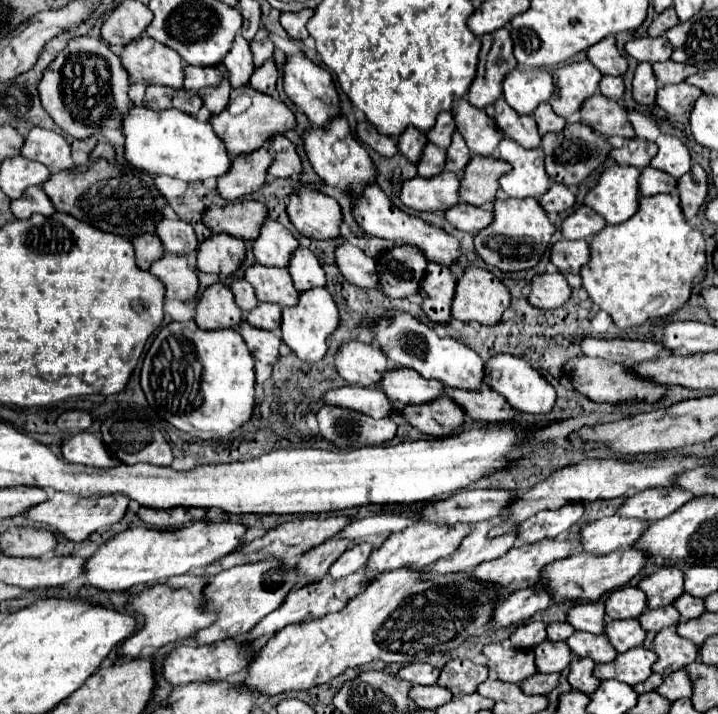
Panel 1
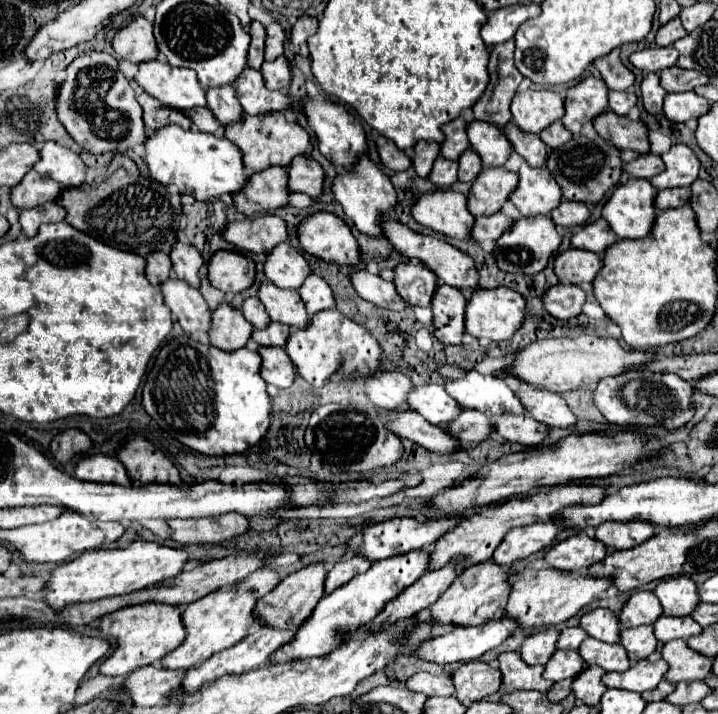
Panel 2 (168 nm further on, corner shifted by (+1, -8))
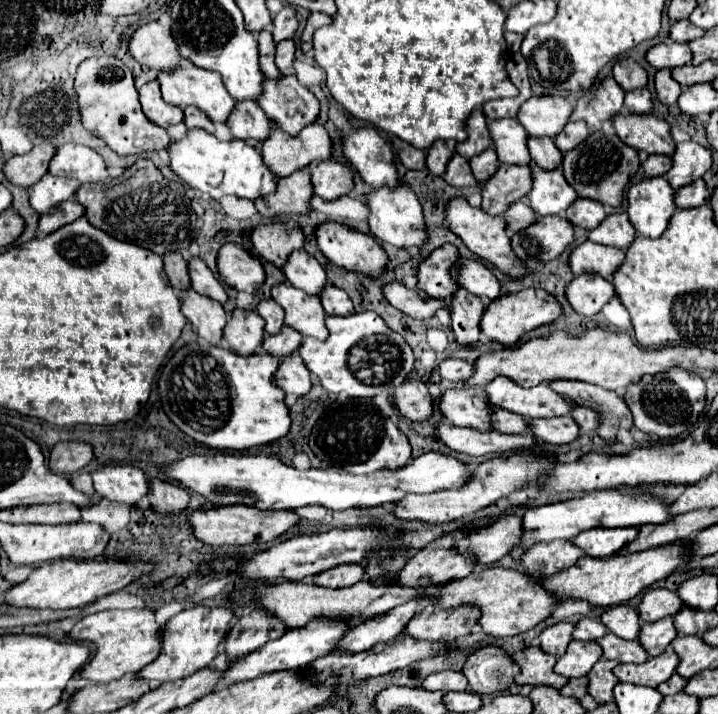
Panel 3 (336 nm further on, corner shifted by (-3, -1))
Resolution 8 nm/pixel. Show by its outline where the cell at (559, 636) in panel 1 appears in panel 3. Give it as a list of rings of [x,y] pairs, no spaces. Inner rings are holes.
[[[584,618],[576,624],[574,628],[574,640],[598,640],[602,638],[604,634],[608,632],[608,628],[600,622],[600,620],[590,620],[590,618]]]

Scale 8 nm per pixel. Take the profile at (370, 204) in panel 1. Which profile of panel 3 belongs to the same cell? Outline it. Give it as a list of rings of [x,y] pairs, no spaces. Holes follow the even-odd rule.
[[[460,260],[458,270],[454,270],[452,274],[458,280],[458,284],[474,296],[480,296],[488,302],[502,296],[498,278],[478,260]]]

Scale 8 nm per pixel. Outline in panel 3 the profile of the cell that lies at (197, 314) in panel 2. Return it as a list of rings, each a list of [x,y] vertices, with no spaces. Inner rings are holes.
[[[190,288],[186,290],[186,298],[182,300],[182,314],[192,322],[194,332],[204,342],[218,346],[224,340],[222,328],[226,324],[226,312],[220,302],[200,296]]]

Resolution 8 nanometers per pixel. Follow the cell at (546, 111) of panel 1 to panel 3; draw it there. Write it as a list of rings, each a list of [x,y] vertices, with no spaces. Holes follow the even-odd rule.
[[[568,122],[566,128],[554,138],[554,144],[562,150],[568,152],[570,148],[576,148],[578,144],[582,144],[582,140],[586,140],[588,130],[584,122]]]

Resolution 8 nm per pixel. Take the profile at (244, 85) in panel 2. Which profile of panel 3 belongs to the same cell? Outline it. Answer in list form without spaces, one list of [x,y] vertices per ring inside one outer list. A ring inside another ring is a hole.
[[[284,76],[282,80],[266,78],[258,104],[266,116],[290,136],[298,136],[298,132],[316,122],[320,114],[320,102],[310,90],[300,86],[296,76]]]

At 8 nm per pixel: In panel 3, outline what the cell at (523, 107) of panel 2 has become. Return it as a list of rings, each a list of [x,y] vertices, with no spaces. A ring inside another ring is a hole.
[[[532,96],[522,104],[518,122],[530,136],[554,138],[570,120],[572,110],[572,104],[562,96]]]

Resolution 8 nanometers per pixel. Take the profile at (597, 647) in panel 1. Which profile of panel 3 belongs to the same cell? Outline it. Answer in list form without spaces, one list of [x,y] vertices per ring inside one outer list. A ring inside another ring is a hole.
[[[612,632],[598,638],[596,642],[602,646],[604,658],[608,658],[608,660],[644,664],[650,658],[648,652],[644,652],[644,648],[642,648],[642,644],[638,640],[622,640]]]

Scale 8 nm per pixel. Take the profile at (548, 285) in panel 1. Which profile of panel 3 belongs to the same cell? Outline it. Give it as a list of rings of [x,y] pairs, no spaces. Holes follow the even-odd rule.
[[[582,274],[568,284],[566,296],[578,314],[594,316],[612,298],[616,298],[616,288],[612,282],[604,280],[602,276]]]

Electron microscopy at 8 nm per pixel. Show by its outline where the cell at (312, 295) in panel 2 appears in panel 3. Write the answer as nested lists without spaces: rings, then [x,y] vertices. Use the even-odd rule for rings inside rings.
[[[328,286],[322,292],[320,300],[322,300],[322,306],[324,306],[328,316],[350,316],[350,314],[354,314],[354,306],[352,306],[352,302],[344,290]]]

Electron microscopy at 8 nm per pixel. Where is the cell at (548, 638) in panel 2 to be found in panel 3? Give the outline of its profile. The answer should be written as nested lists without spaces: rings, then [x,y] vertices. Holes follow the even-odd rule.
[[[558,622],[554,626],[548,626],[540,634],[540,648],[548,654],[562,656],[566,652],[568,644],[572,642],[572,630],[574,630],[574,624],[570,624],[570,622]]]

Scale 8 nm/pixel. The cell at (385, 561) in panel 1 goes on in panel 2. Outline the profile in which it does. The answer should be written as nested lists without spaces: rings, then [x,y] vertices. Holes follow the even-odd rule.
[[[410,551],[410,553],[394,555],[394,557],[382,559],[378,563],[372,563],[372,567],[366,573],[356,575],[350,583],[346,583],[346,587],[338,587],[338,591],[324,595],[318,601],[312,615],[306,619],[306,623],[302,623],[296,637],[288,645],[280,647],[270,657],[270,661],[286,663],[292,659],[310,659],[310,657],[318,657],[318,655],[328,655],[332,649],[336,649],[340,645],[338,629],[348,627],[350,631],[354,631],[360,625],[366,625],[368,621],[372,621],[390,599],[400,595],[406,587],[410,587],[414,581],[418,581],[426,573],[428,563],[430,563],[430,553],[426,553],[426,551]]]

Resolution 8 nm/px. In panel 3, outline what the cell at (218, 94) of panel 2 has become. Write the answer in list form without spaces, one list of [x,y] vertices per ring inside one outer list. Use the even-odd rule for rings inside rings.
[[[246,100],[246,102],[236,102],[236,108],[232,110],[226,126],[232,130],[232,134],[240,140],[248,140],[254,144],[260,144],[268,138],[270,134],[270,120],[258,108],[258,104]]]

